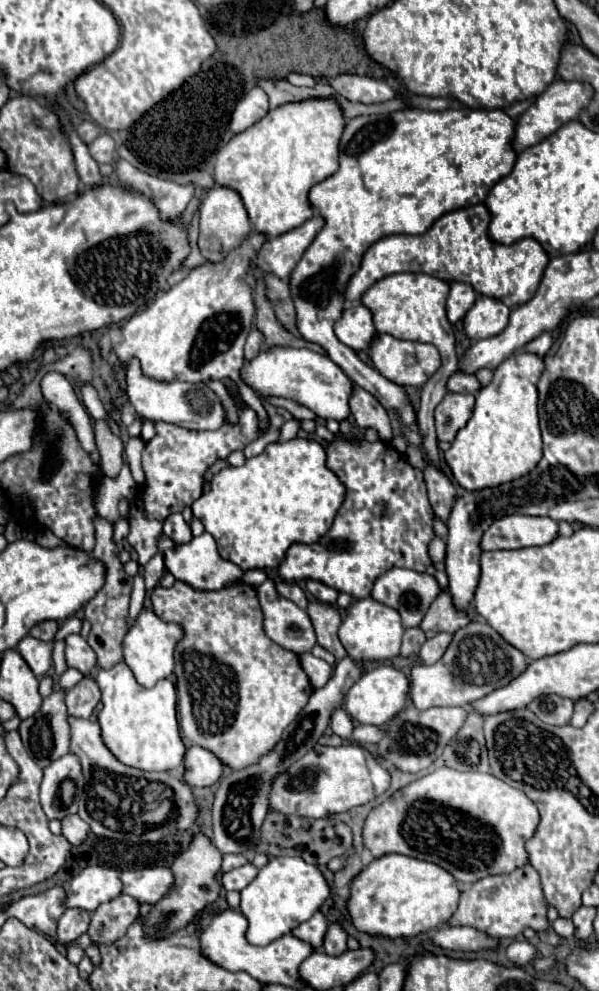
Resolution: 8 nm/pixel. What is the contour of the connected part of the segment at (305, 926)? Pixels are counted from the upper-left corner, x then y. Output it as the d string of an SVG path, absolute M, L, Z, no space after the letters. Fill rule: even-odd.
M317 911L317 913L313 913L313 917L309 921L297 925L291 933L297 939L309 943L315 951L319 951L323 947L323 939L325 939L325 933L327 933L327 921L321 915L321 911Z

